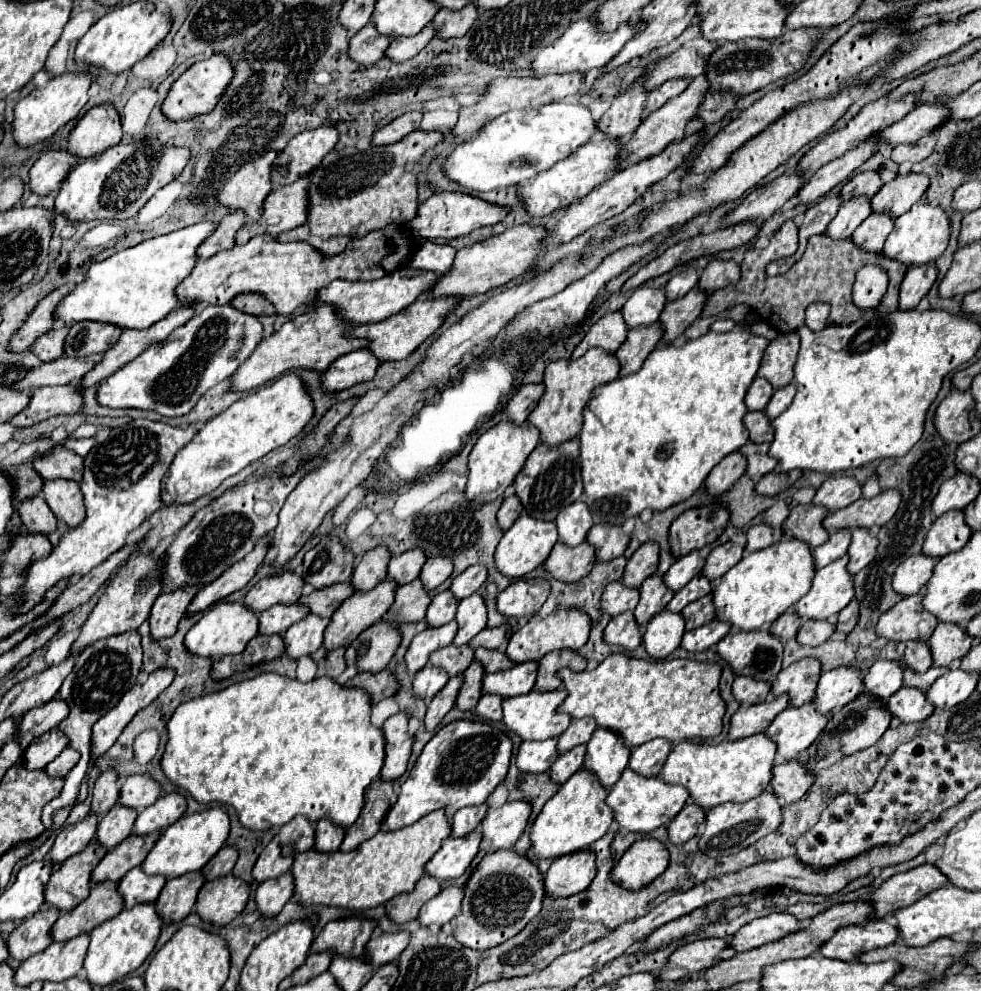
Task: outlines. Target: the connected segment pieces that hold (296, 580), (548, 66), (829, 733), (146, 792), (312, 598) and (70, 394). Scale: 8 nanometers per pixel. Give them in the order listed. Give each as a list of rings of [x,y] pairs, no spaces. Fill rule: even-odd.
[[[283,571],[257,581],[245,597],[245,603],[261,613],[277,603],[295,603],[301,597],[303,579],[293,571]]]
[[[589,19],[577,21],[573,23],[563,35],[561,39],[549,43],[549,47],[543,47],[529,63],[529,69],[541,77],[541,75],[549,75],[549,73],[585,73],[591,69],[601,69],[605,67],[613,55],[617,55],[621,51],[621,47],[637,33],[637,25],[633,23],[621,23],[617,31],[613,33],[597,33],[595,23],[591,23]]]
[[[859,695],[853,699],[849,705],[837,709],[833,713],[833,719],[827,723],[823,735],[817,739],[819,745],[819,755],[827,755],[831,749],[841,749],[845,755],[857,753],[861,749],[867,749],[879,741],[883,731],[887,731],[893,715],[885,711],[885,703],[875,703],[877,699],[869,699],[867,695]]]
[[[147,773],[129,775],[121,787],[119,803],[125,807],[133,807],[137,811],[153,805],[161,795],[161,785],[149,777]]]
[[[349,581],[335,583],[331,587],[317,589],[307,597],[301,597],[301,603],[305,603],[311,609],[311,613],[315,613],[319,617],[331,617],[335,613],[335,609],[353,593],[355,593],[355,589]]]
[[[77,385],[45,386],[31,393],[29,407],[15,415],[9,423],[17,429],[31,427],[55,415],[71,415],[81,409],[81,391]]]

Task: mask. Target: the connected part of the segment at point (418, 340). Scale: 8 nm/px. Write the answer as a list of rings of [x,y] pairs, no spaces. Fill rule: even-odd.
[[[439,297],[439,299],[417,299],[417,303],[411,303],[411,307],[405,307],[405,311],[399,311],[397,315],[391,315],[379,323],[371,325],[357,325],[349,329],[345,335],[347,337],[357,337],[357,339],[367,339],[371,353],[381,361],[401,361],[407,359],[429,335],[433,335],[441,323],[445,321],[445,315],[455,307],[459,297]]]

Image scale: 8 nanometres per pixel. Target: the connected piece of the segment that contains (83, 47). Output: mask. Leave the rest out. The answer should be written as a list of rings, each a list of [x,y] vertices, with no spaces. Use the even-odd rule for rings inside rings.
[[[135,1],[129,5],[117,5],[105,17],[101,17],[79,41],[75,59],[89,65],[103,65],[111,73],[123,73],[131,69],[139,59],[147,57],[169,33],[171,13],[161,13],[149,1]]]

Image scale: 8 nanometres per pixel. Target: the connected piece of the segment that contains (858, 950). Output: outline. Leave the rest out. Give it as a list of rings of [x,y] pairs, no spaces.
[[[869,921],[869,923],[857,923],[849,927],[839,927],[835,935],[825,941],[817,953],[821,953],[827,959],[839,959],[839,961],[857,961],[857,957],[865,951],[887,947],[897,941],[897,927],[893,927],[887,921]]]

